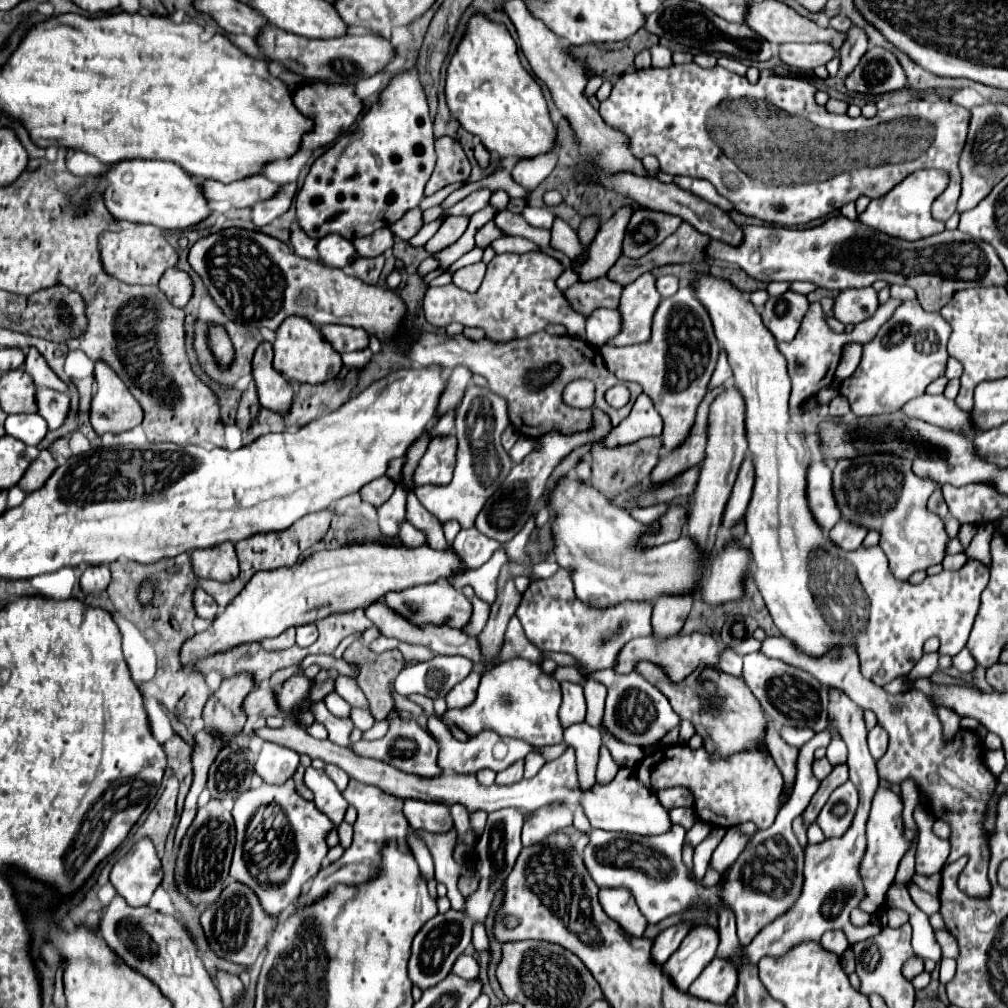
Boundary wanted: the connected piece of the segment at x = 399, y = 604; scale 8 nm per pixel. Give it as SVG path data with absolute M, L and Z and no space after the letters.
M437 579L435 583L409 587L407 591L389 591L385 595L385 603L413 623L429 621L435 625L449 625L449 627L461 629L467 625L467 621L471 617L471 601L461 591L455 591L447 579Z

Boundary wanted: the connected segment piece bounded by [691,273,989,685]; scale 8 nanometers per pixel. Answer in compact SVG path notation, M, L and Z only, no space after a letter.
M695 273L691 281L695 299L703 303L721 349L727 353L727 361L735 375L735 387L745 399L745 431L749 441L749 451L755 463L755 487L753 497L747 507L745 523L751 537L753 553L753 577L767 603L767 609L781 631L783 637L791 639L799 651L805 655L825 655L831 647L843 647L843 643L855 643L859 651L861 671L871 683L887 685L899 675L909 673L923 655L923 643L929 637L939 637L942 655L957 655L969 637L975 615L979 613L979 597L989 583L989 569L977 559L967 559L967 563L957 571L941 571L939 575L927 575L923 583L911 585L897 581L887 563L887 555L881 547L859 547L857 551L843 551L835 547L827 533L815 523L805 495L805 471L811 463L811 449L805 441L801 425L789 415L789 391L791 379L787 375L787 361L777 349L777 341L763 327L757 307L745 299L741 289L729 279Z

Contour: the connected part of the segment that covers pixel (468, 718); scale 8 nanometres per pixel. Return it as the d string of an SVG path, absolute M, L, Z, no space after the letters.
M509 659L481 677L477 699L463 709L447 709L443 723L447 729L457 727L465 733L495 731L503 737L517 737L529 745L555 745L563 741L563 727L559 727L559 703L563 701L559 683L545 675L537 663L529 659Z

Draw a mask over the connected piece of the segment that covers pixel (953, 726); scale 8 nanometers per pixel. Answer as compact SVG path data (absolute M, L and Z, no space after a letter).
M939 705L937 715L939 715L939 719L943 721L943 733L945 733L945 737L951 739L951 737L955 735L955 731L959 729L961 717L959 717L953 709L949 709L949 707L945 707L945 705Z

